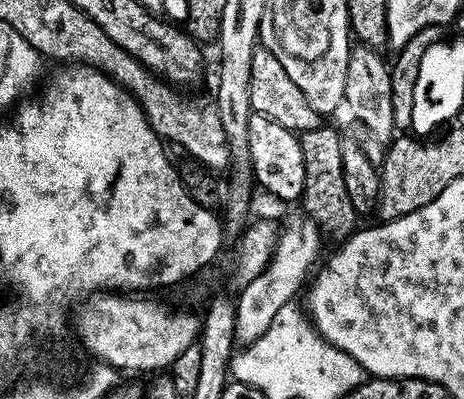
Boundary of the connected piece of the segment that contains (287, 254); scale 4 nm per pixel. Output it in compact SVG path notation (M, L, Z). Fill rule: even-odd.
M307 215L289 216L285 225L280 225L277 245L268 266L262 270L259 278L247 282L247 286L236 293L235 341L238 345L253 344L260 336L267 334L267 330L275 322L275 314L279 314L285 304L292 304L298 299L297 291L306 287L314 271L313 263L321 252L321 240L323 241L321 229Z

